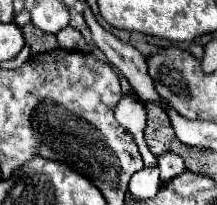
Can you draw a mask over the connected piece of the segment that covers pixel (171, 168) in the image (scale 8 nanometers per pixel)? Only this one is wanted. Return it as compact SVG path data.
M175 153L159 155L157 161L159 161L159 171L161 171L161 187L165 183L169 183L175 175L181 175L185 171L183 159L179 159L179 155L175 155Z

